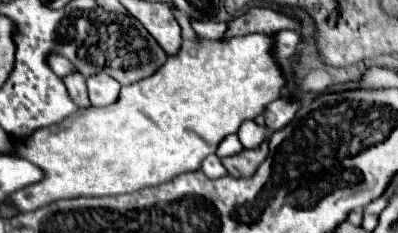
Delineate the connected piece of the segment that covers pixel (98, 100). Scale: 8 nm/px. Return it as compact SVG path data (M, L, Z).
M95 74L87 78L87 90L89 90L89 100L93 106L109 106L119 98L119 82L111 80L107 74Z

